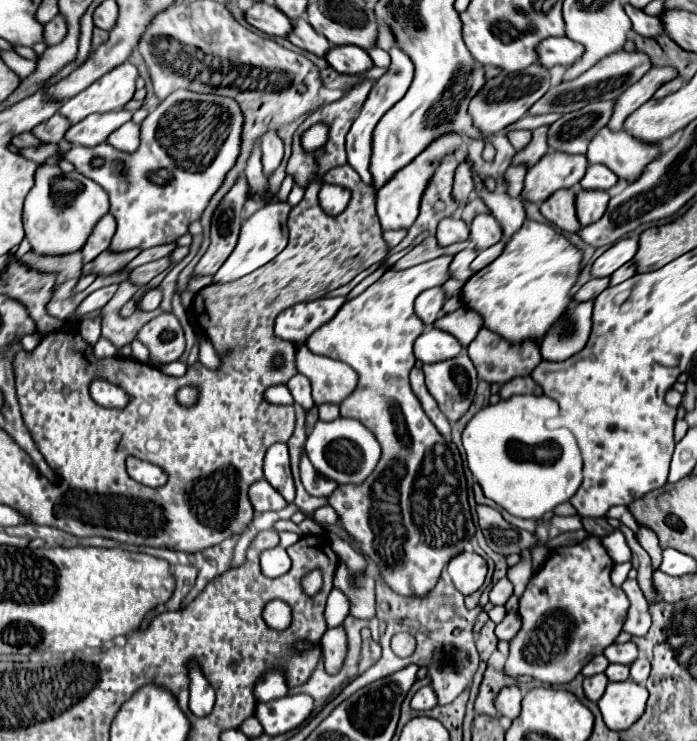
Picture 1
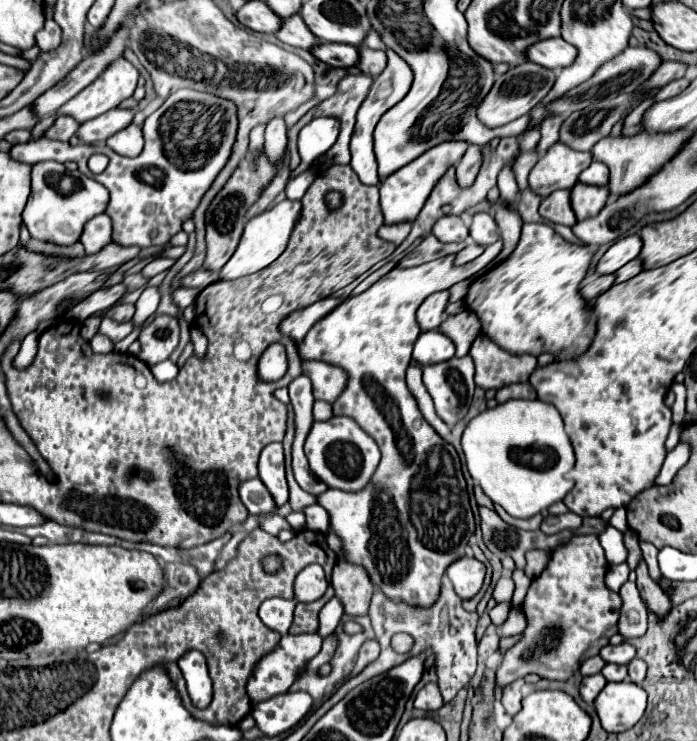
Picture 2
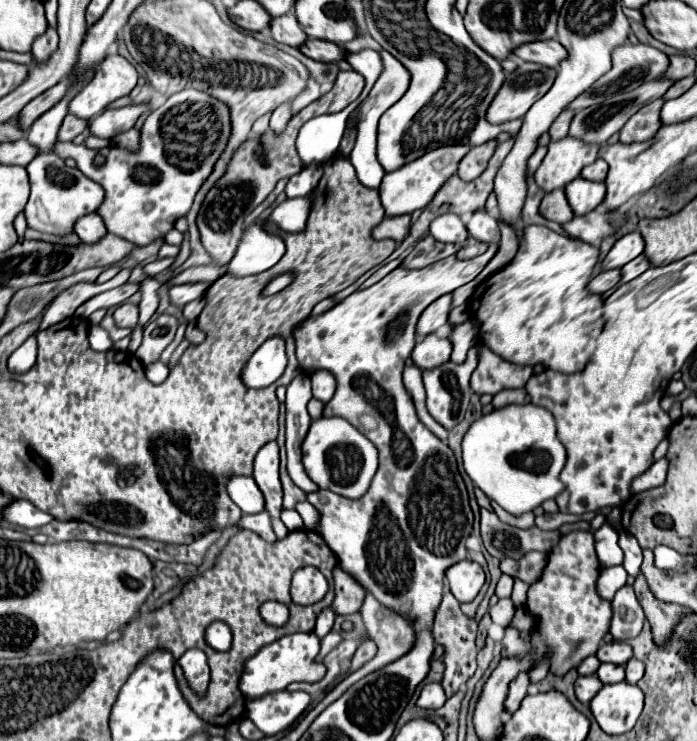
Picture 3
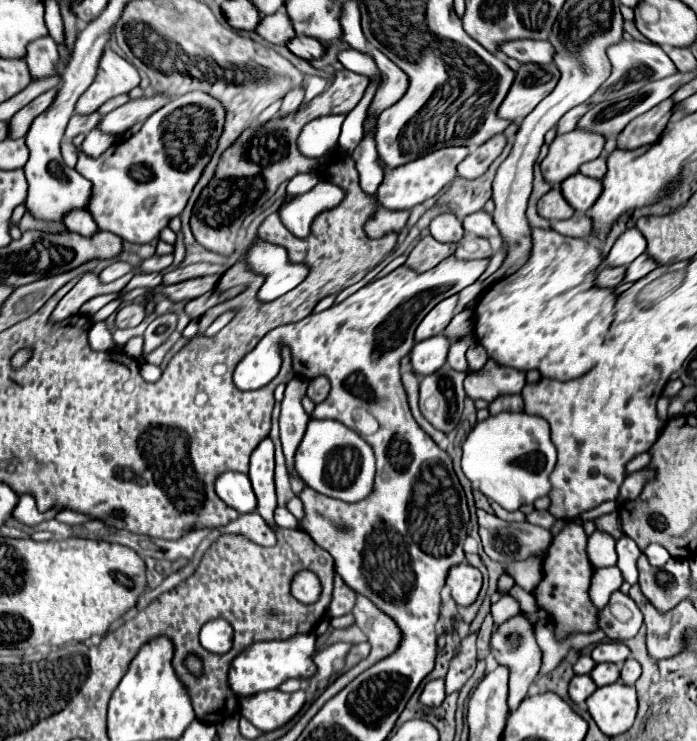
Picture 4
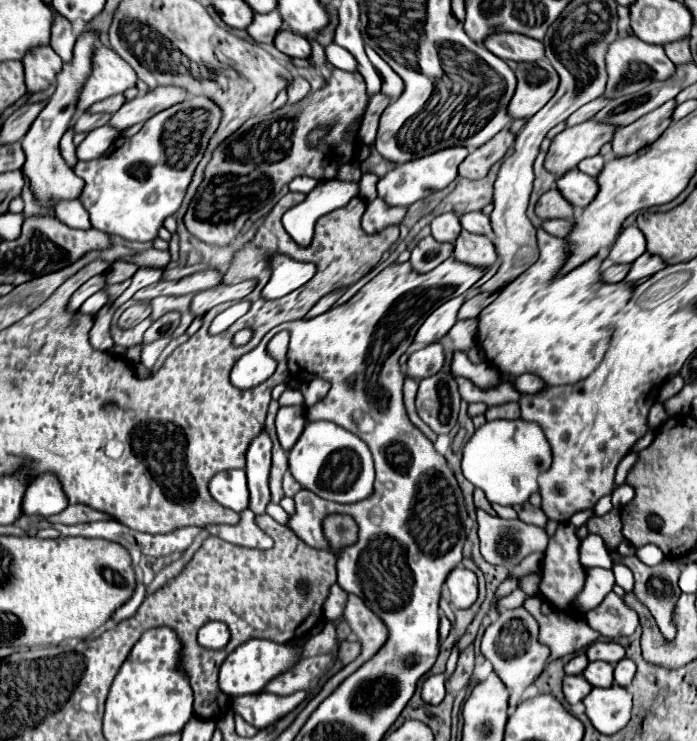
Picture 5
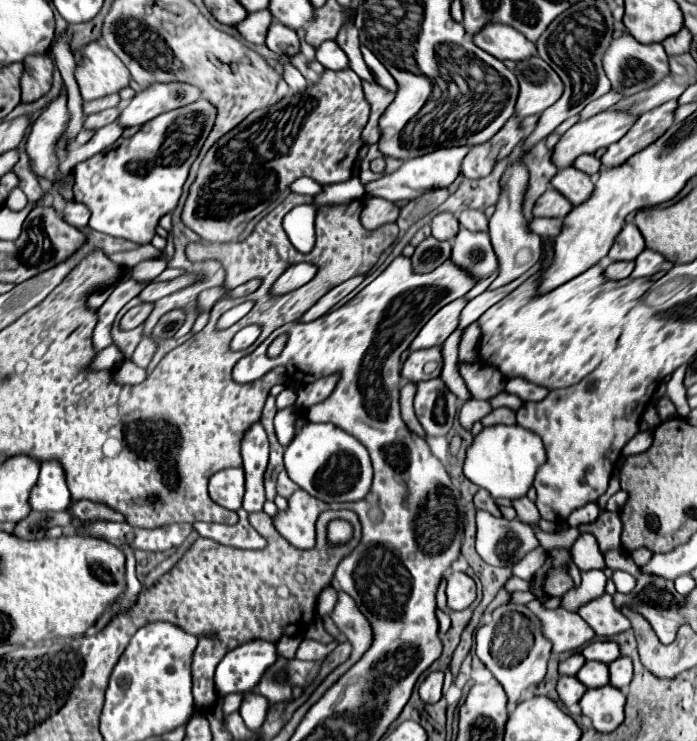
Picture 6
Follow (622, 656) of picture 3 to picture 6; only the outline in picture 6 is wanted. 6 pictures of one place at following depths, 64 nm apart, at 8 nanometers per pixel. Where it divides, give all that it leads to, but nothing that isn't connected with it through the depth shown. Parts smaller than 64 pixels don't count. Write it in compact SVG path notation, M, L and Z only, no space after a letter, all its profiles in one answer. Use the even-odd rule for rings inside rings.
M596 640L596 642L590 642L586 644L580 654L586 658L586 660L596 660L596 662L604 662L604 664L610 664L618 654L618 644L612 642L612 640Z

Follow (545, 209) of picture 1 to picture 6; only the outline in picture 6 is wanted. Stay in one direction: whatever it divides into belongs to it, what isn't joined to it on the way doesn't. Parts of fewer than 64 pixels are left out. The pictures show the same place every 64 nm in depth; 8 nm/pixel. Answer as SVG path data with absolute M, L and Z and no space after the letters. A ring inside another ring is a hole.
M548 188L534 204L532 214L538 216L546 216L546 218L564 218L568 212L572 210L572 204L554 188Z

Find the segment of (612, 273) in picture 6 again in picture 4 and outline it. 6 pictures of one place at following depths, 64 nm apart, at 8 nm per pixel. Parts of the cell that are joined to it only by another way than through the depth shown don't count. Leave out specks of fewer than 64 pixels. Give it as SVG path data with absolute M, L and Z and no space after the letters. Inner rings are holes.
M626 266L604 268L604 270L598 274L598 278L596 278L596 286L606 286L606 288L612 286L612 288L614 288L614 286L618 286L618 284L622 282L624 274L626 274Z

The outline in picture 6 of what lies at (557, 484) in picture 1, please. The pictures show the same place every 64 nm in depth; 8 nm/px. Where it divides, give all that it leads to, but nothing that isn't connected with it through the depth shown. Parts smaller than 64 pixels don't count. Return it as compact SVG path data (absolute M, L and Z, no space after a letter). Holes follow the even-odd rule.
M496 426L484 428L468 448L468 456L464 462L464 474L476 486L490 492L492 498L508 498L514 500L516 496L526 496L528 488L532 486L534 474L538 464L546 460L542 440L520 426Z

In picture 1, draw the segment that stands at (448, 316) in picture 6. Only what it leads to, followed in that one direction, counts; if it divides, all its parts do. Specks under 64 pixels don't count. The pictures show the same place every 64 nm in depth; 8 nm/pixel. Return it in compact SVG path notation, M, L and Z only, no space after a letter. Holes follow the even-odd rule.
M430 288L428 292L422 292L418 298L416 298L416 316L426 324L426 326L432 326L438 316L440 316L440 310L446 302L446 294L442 288Z

